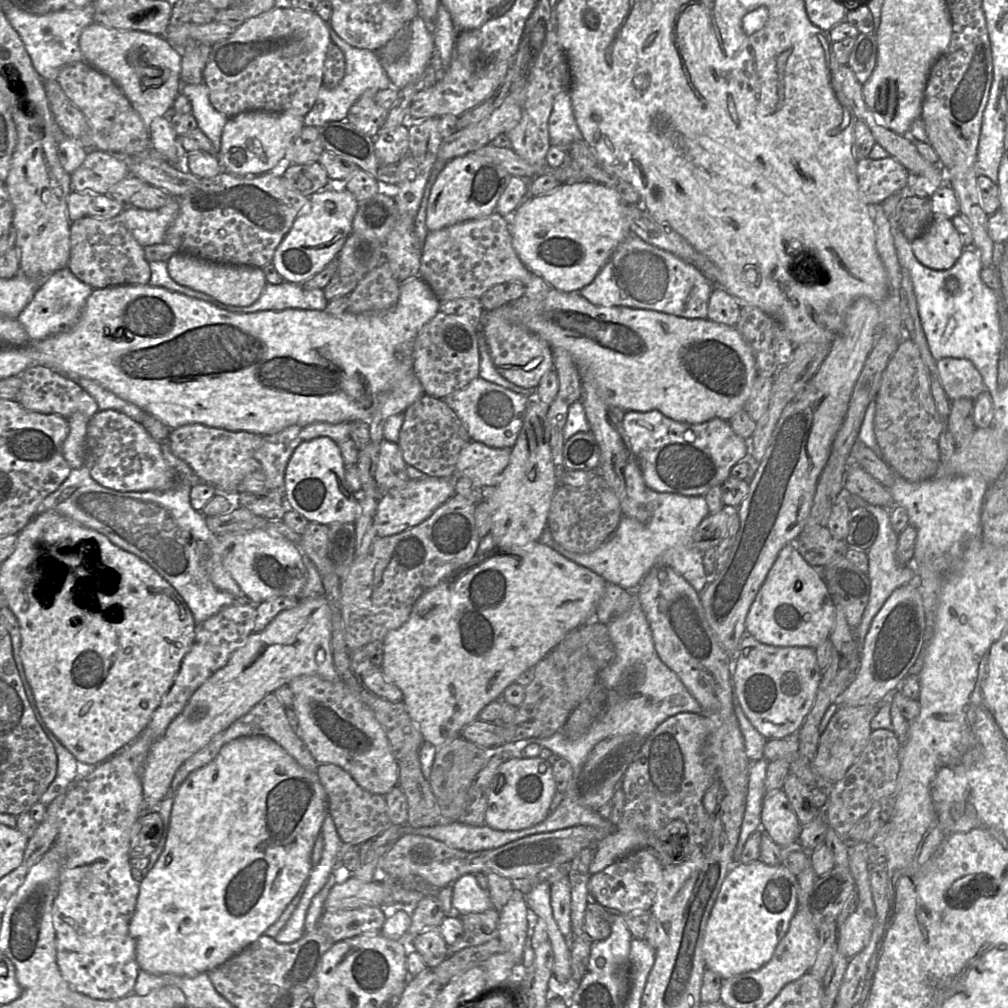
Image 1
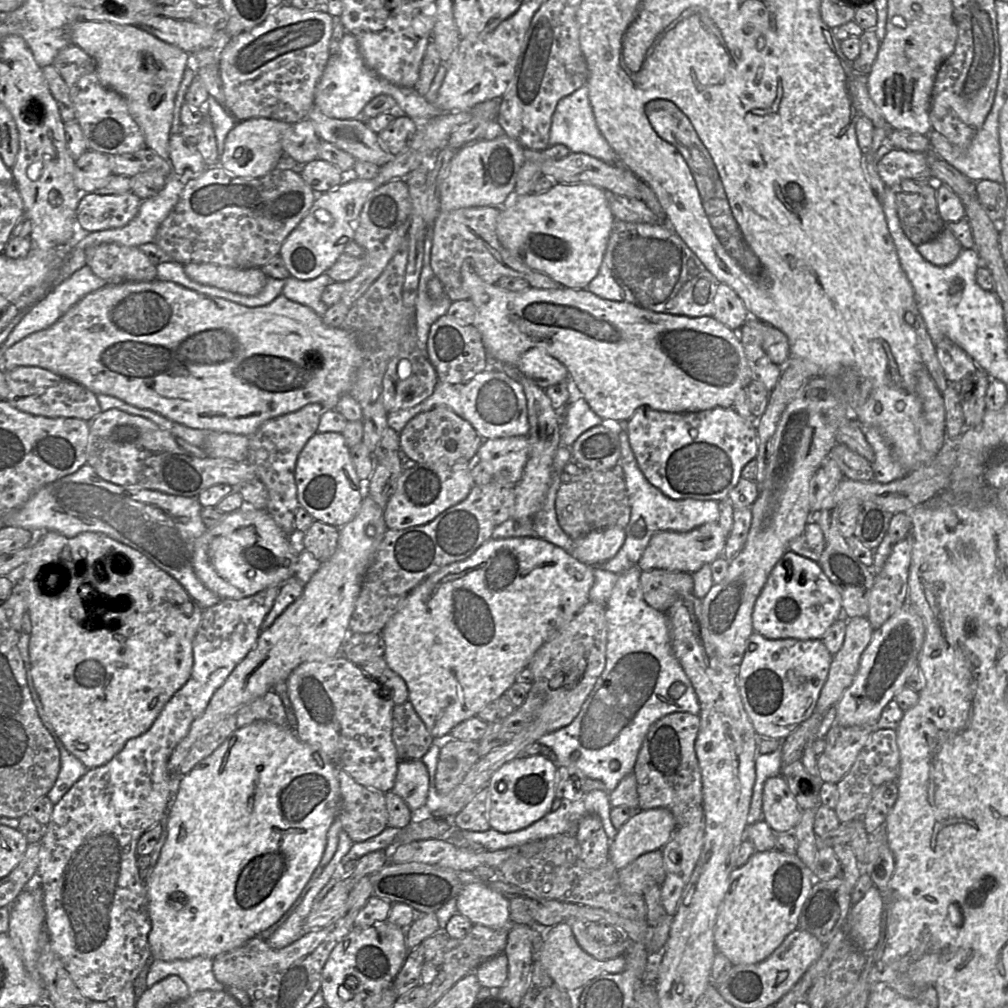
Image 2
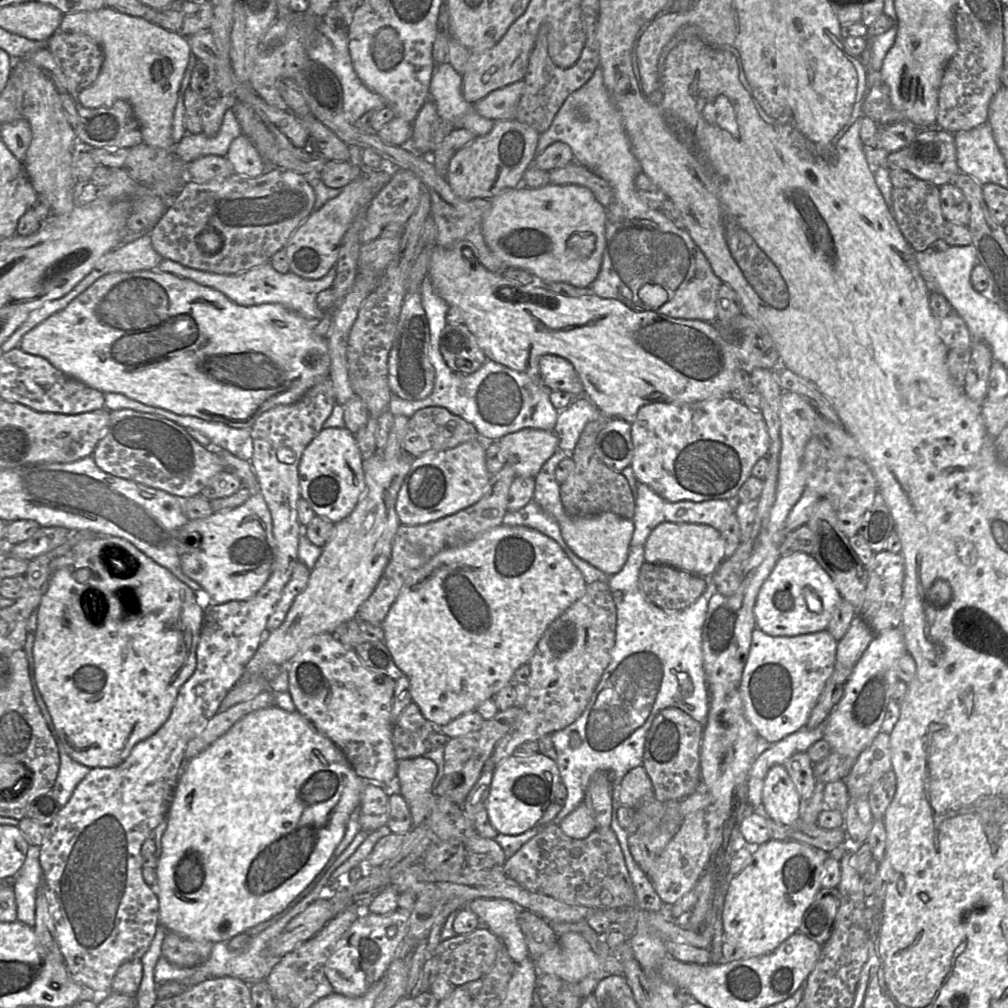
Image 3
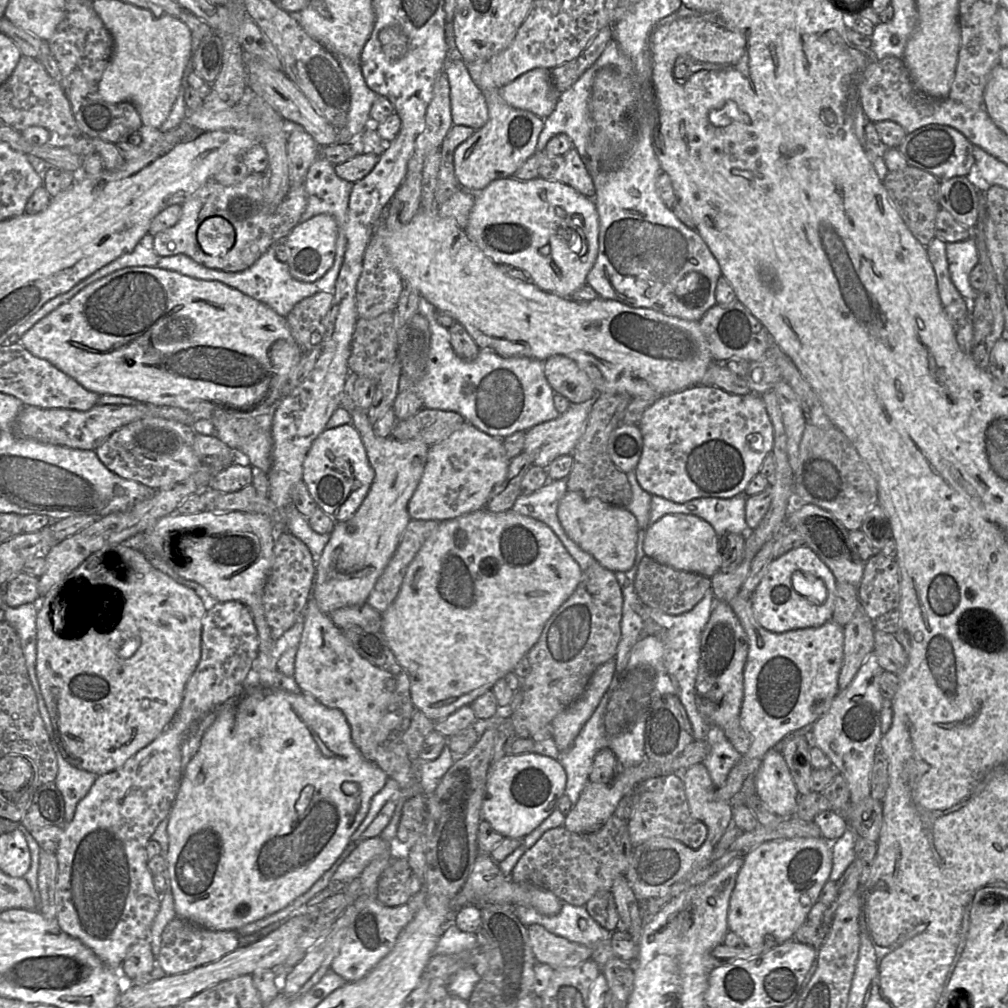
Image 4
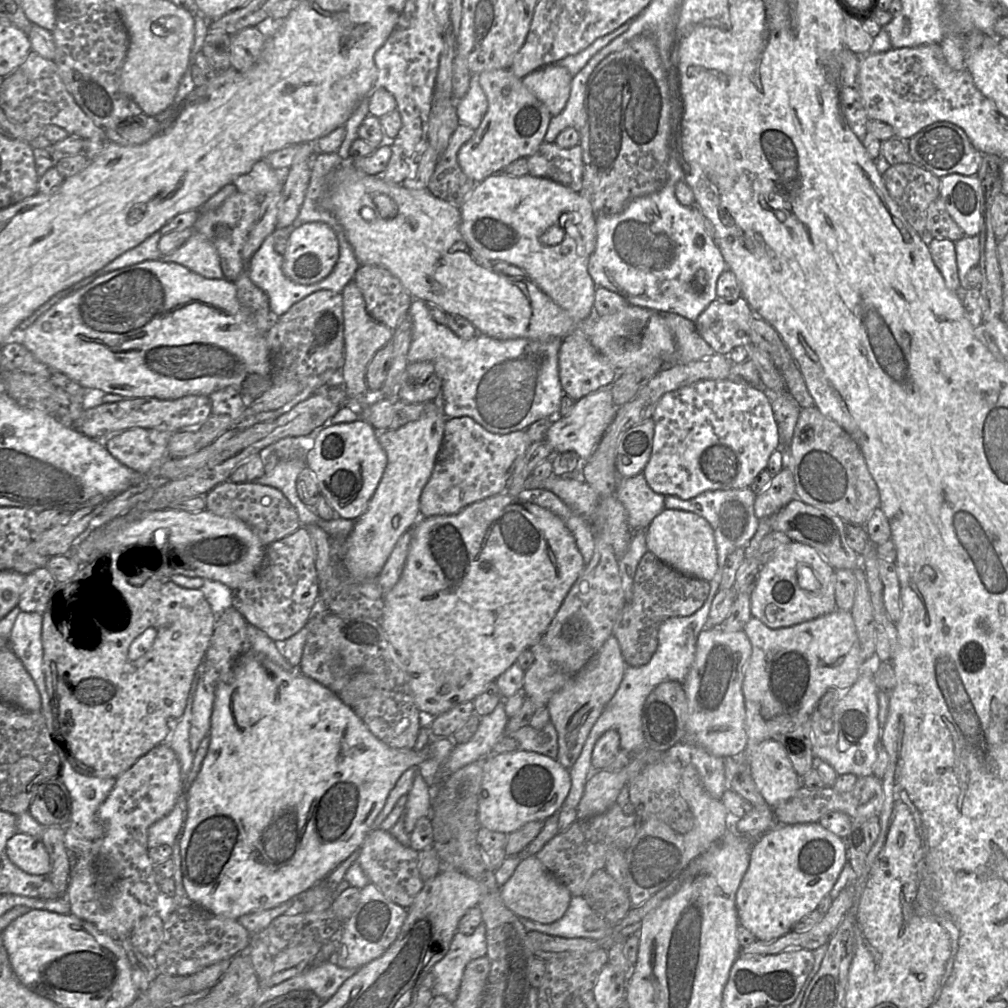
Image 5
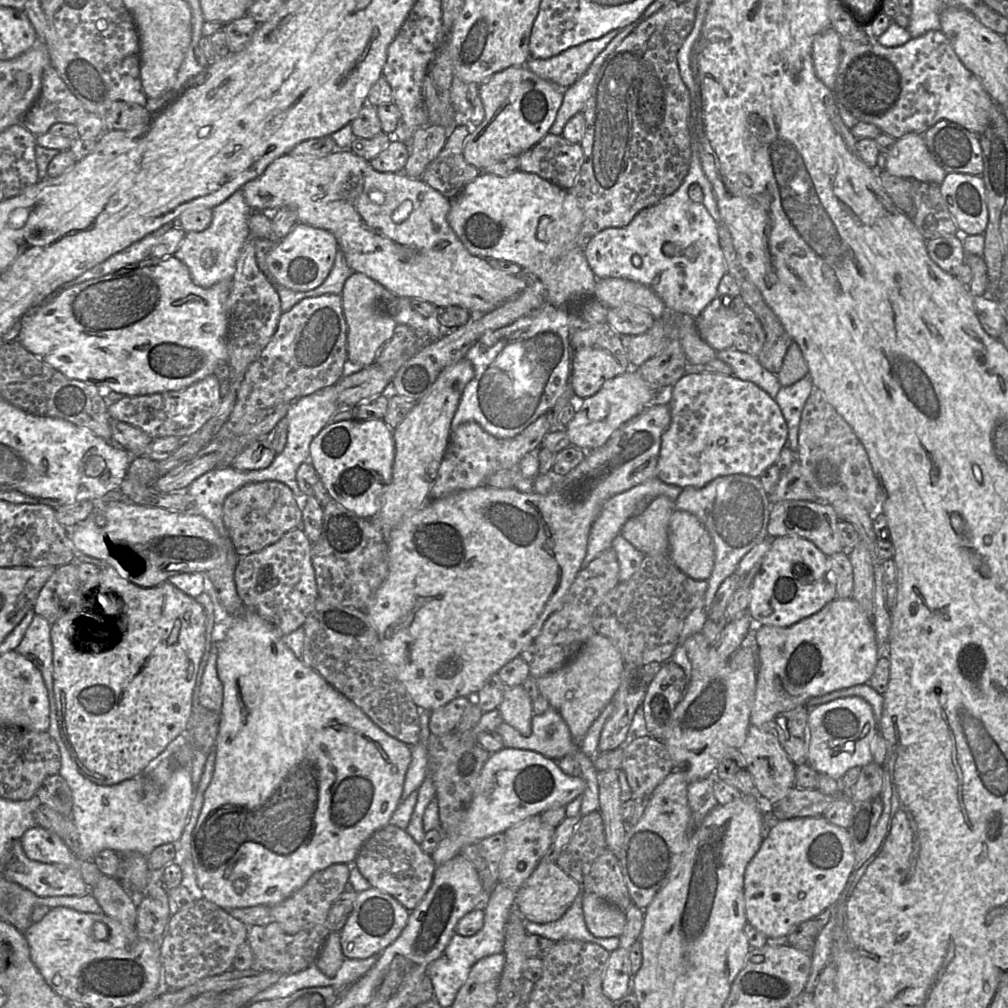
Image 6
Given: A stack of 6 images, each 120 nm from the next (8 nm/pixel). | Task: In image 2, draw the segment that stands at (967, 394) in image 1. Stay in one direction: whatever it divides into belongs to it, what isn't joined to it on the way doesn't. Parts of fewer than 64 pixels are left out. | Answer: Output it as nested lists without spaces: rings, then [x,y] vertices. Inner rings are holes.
[[[944,339],[936,345],[936,356],[950,383],[960,384],[978,366],[973,359],[957,344]]]

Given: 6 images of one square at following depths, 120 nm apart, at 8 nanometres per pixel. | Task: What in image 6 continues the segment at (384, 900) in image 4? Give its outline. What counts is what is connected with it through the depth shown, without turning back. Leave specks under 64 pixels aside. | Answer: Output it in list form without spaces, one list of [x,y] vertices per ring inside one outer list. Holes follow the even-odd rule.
[[[387,824],[370,836],[360,848],[355,864],[373,888],[388,893],[412,911],[429,890],[436,865],[431,856],[401,828]]]

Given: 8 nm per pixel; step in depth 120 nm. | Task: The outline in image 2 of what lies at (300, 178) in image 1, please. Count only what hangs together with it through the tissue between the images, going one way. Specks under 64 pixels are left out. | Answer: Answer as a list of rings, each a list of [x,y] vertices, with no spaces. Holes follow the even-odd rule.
[[[320,158],[302,165],[299,174],[313,192],[332,190],[346,177],[338,167]]]

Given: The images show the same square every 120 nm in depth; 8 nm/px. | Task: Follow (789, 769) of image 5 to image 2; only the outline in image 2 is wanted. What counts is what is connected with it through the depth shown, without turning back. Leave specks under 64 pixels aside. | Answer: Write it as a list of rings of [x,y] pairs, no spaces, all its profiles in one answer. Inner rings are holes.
[[[782,774],[766,781],[762,809],[763,819],[775,833],[794,833],[802,810]]]

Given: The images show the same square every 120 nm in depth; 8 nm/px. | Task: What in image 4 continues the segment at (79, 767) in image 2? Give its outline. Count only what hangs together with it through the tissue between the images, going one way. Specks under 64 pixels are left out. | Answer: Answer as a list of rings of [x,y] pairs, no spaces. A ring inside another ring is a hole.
[[[56,734],[53,748],[58,763],[58,774],[54,782],[63,796],[65,821],[68,823],[73,819],[78,803],[88,794],[99,775],[70,764],[61,752],[61,742]]]

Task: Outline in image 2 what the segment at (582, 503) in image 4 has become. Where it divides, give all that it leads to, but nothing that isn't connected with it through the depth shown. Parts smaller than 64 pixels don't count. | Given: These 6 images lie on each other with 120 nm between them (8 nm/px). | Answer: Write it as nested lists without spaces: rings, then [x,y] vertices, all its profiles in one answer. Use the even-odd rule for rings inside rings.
[[[625,528],[595,530],[580,539],[573,540],[570,555],[581,563],[598,567],[619,552],[625,537]]]

